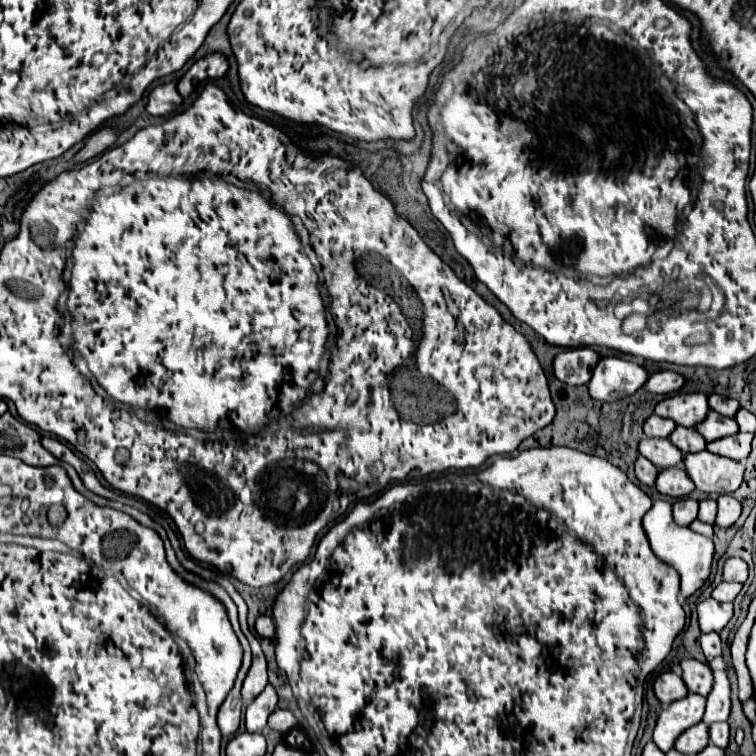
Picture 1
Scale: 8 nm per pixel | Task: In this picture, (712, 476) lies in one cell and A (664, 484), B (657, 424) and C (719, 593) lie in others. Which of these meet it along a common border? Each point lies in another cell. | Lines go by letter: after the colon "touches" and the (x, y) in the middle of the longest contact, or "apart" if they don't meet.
A: touches (688, 476)
B: apart
C: apart

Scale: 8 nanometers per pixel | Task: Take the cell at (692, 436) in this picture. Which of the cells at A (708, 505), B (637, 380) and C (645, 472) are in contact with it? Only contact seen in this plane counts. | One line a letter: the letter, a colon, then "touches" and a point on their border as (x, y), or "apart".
A: apart
B: apart
C: apart

